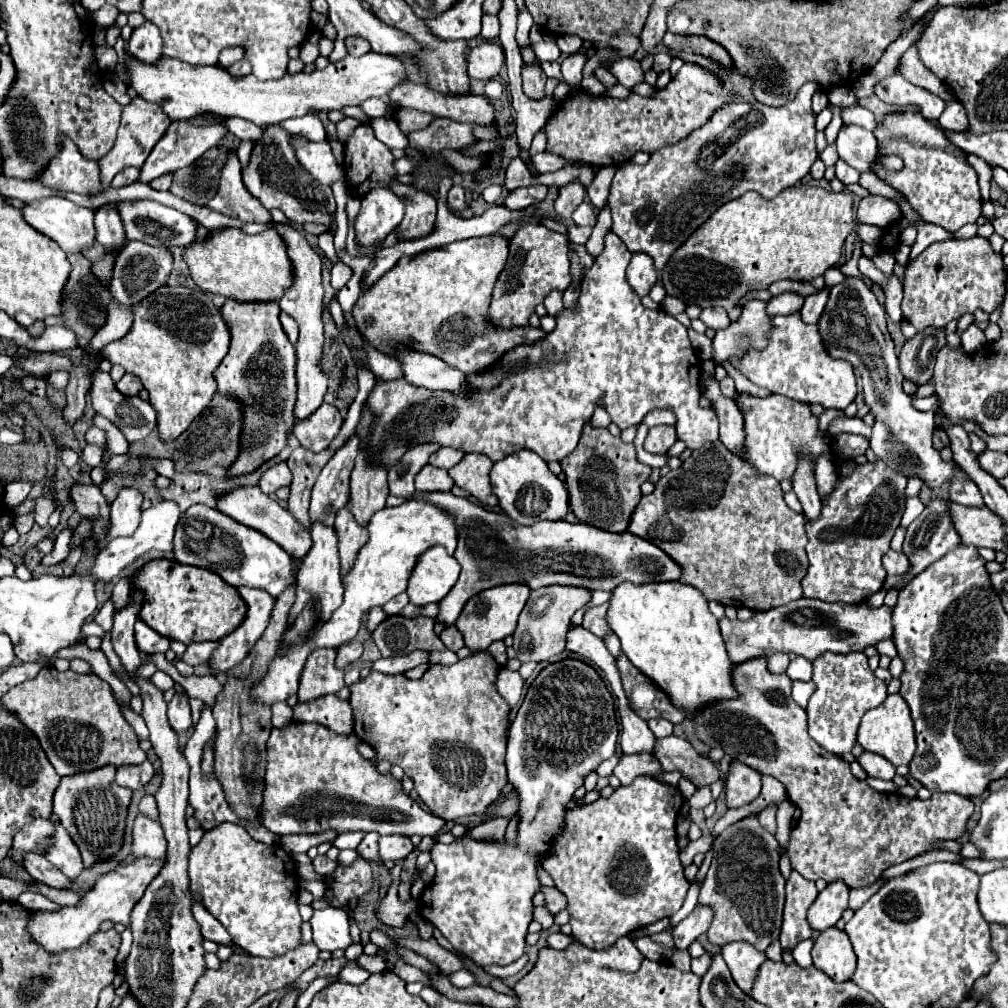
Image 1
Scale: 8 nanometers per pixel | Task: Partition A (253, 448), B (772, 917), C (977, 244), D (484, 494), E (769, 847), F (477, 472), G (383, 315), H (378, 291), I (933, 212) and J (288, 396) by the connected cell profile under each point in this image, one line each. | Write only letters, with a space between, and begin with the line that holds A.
A J
B E
C
D F
G H
I

